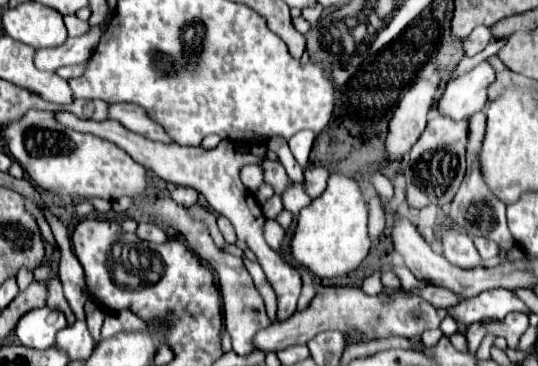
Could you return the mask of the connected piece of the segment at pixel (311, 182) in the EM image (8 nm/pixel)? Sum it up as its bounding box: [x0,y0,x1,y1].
[303,168,329,198]

